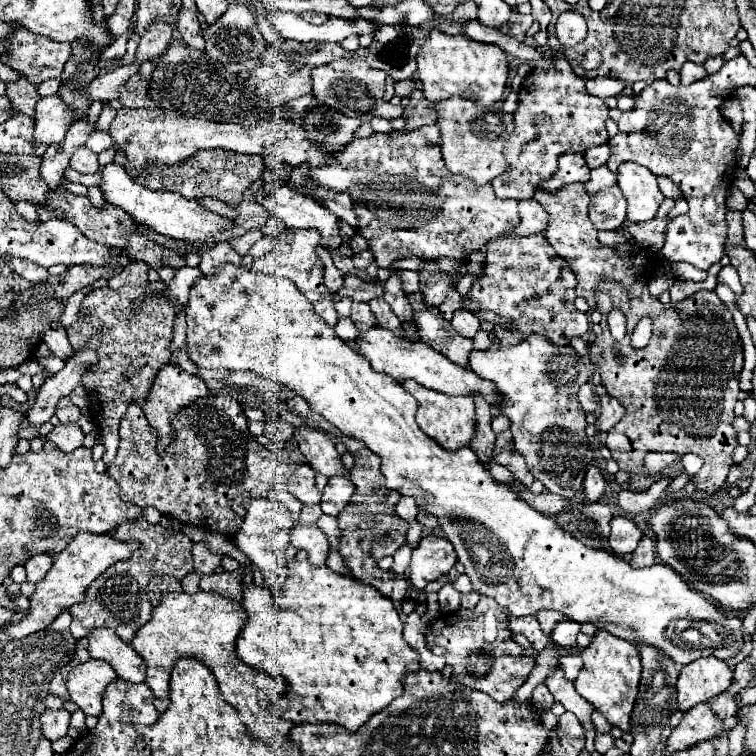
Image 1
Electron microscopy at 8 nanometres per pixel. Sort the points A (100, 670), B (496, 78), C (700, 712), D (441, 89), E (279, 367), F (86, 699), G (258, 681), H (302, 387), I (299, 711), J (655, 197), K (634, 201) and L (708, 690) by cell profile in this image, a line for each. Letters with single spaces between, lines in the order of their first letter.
A F
B D
C
E H
G
I
J K
L

